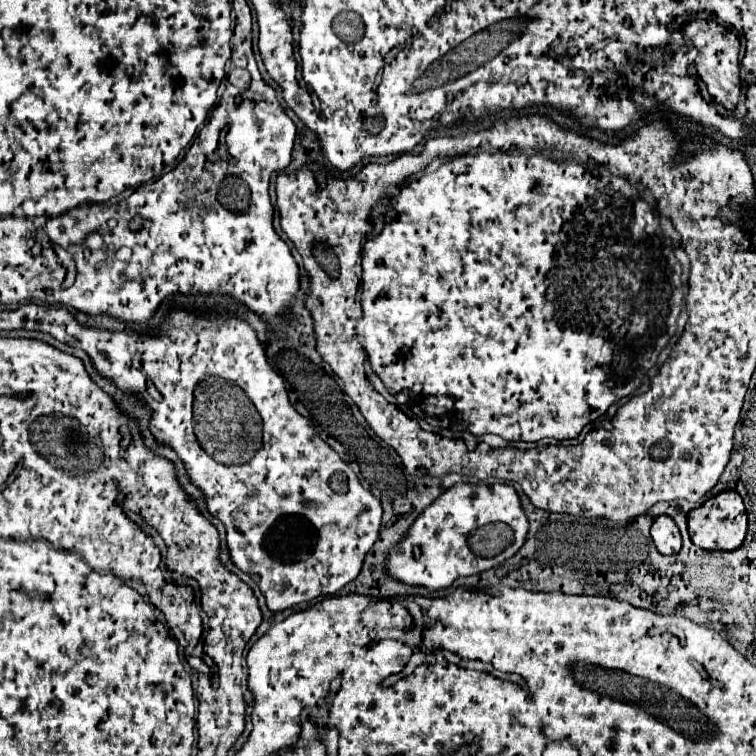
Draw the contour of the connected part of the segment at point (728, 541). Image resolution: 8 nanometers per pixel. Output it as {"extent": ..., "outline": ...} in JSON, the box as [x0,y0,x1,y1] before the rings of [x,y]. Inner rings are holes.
{"extent":[688,490,746,550],"outline":[[[724,490],[688,514],[690,540],[704,550],[736,550],[746,536],[746,508],[736,490]]]}

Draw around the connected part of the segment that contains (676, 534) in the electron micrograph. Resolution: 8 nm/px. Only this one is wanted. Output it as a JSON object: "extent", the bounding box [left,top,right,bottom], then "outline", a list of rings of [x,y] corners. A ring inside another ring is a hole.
{"extent":[652,516,682,554],"outline":[[[658,516],[652,524],[652,540],[660,554],[678,554],[682,548],[682,538],[676,522],[670,516]]]}

